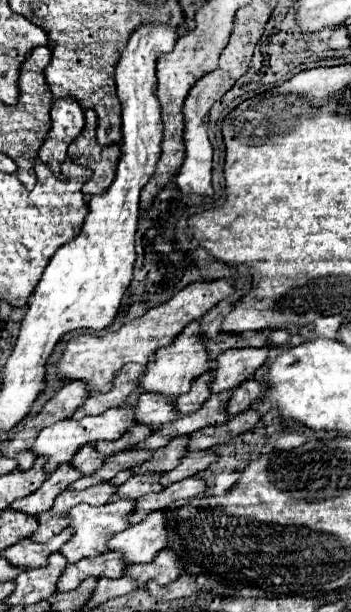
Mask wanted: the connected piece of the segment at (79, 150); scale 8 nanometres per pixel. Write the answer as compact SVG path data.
M92 109L86 111L86 117L88 117L88 123L84 127L84 133L92 133L94 137L92 139L84 139L82 135L78 139L72 141L72 145L68 147L68 157L84 167L90 167L92 169L92 177L84 183L82 187L82 193L90 193L90 195L96 195L96 193L104 193L104 189L110 187L112 179L114 179L114 171L116 171L116 163L118 163L118 153L120 153L120 147L118 145L98 145L96 141L96 123L98 123L98 117Z

